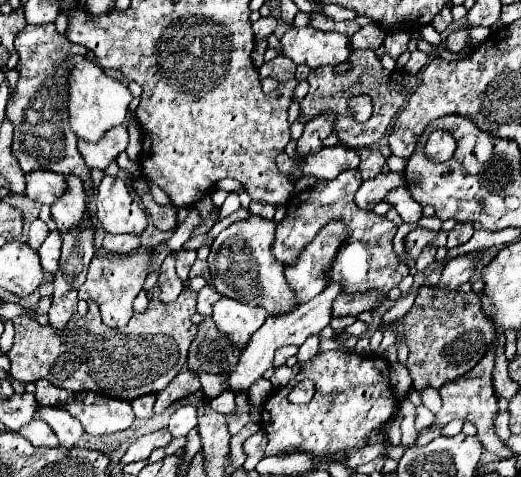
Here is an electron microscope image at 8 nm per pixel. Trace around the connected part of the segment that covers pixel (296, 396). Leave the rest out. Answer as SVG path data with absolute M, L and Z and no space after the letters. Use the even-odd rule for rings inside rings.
M301 381L301 383L297 383L291 391L289 391L289 401L291 403L309 403L311 401L311 397L313 397L313 393L315 393L315 385L313 385L313 381Z

